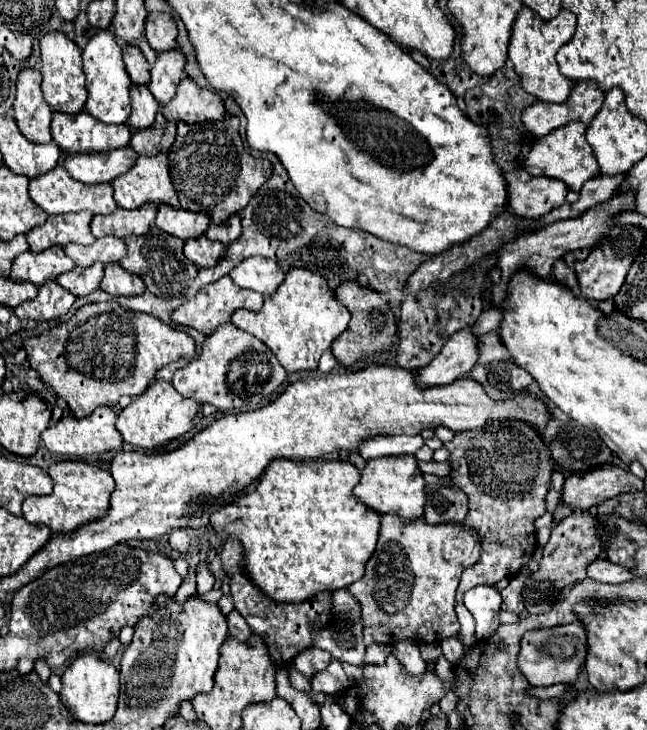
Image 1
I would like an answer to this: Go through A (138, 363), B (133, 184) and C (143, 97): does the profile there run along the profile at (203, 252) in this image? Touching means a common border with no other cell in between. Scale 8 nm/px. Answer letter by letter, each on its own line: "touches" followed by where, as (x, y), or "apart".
A: apart
B: apart
C: apart

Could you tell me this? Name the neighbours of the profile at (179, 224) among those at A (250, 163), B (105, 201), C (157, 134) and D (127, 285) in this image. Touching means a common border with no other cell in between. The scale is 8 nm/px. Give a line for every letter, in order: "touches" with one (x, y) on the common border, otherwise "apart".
A: touches (198, 211)
B: apart
C: apart
D: apart

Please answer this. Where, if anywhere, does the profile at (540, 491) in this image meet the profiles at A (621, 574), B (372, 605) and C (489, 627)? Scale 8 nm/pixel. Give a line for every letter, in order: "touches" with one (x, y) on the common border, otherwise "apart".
A: apart
B: touches (479, 556)
C: touches (480, 584)

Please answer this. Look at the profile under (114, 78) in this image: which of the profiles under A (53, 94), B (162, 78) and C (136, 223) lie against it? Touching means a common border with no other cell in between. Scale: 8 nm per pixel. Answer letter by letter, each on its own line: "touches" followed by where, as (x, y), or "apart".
A: touches (85, 78)
B: apart
C: apart

